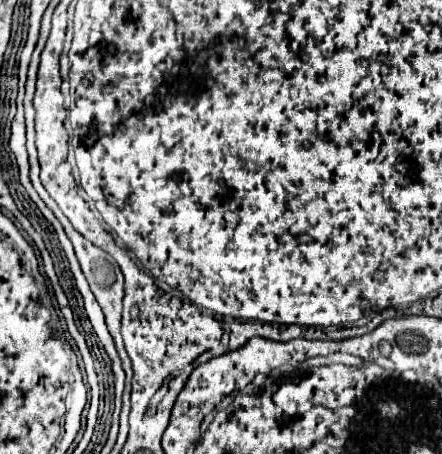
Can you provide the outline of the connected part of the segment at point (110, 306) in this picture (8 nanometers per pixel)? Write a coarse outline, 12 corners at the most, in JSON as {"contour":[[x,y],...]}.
{"contour":[[55,212],[73,242],[81,270],[103,308],[109,332],[119,332],[123,274],[107,252],[89,244],[63,216]]}

